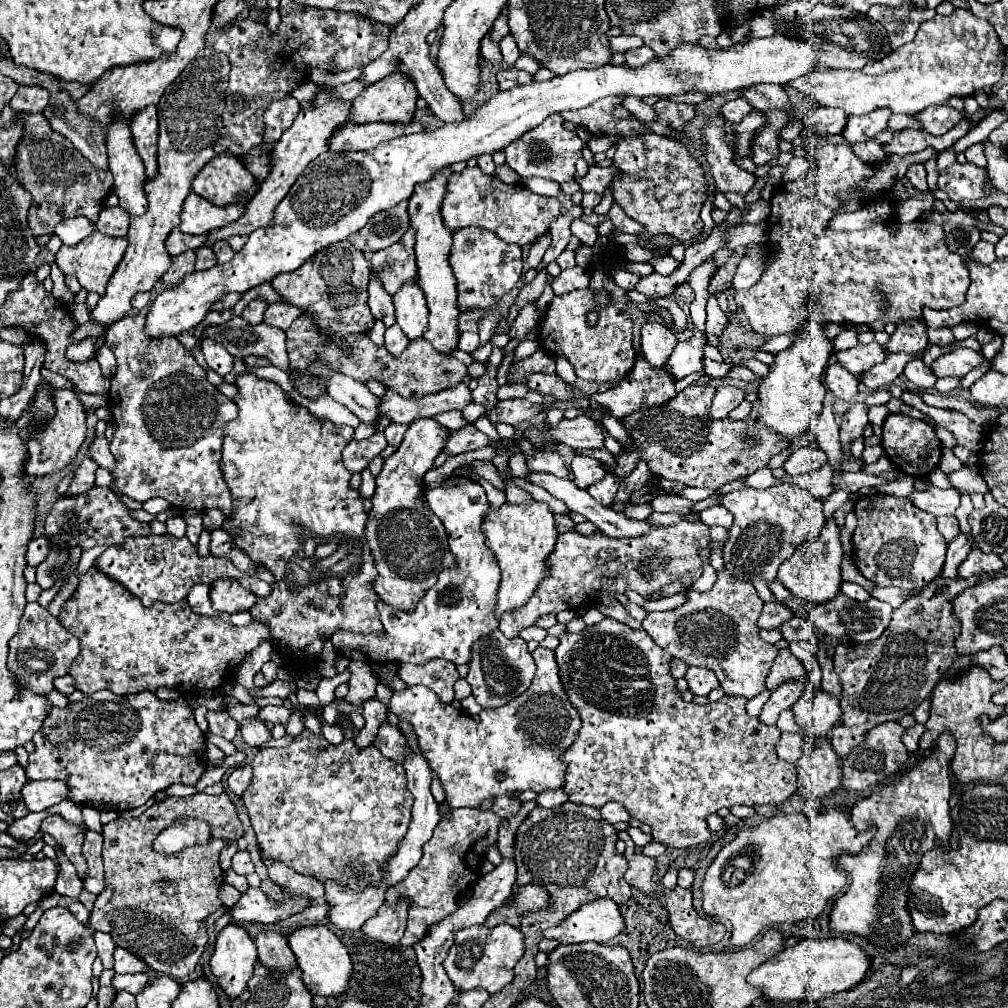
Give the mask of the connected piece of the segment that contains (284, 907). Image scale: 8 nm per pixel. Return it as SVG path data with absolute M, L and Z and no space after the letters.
M249 888L239 902L233 908L227 908L235 922L239 924L249 924L249 922L263 922L263 924L273 924L283 918L289 918L293 914L303 912L305 908L311 906L311 898L307 896L291 896L287 898L285 904L273 904L265 898L265 894L259 888Z

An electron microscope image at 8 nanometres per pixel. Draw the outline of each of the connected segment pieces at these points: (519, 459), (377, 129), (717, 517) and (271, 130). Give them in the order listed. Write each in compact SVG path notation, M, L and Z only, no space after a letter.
M517 453L510 459L509 467L514 476L529 481L528 467L522 453Z
M375 122L375 124L345 124L339 128L331 138L333 152L351 152L351 150L371 150L381 142L393 140L403 134L423 132L425 126L419 122L409 124L389 124L389 122Z
M711 506L703 510L699 516L707 526L723 526L727 530L731 528L731 522L733 522L733 514L725 510L725 506Z
M291 96L271 103L263 114L263 120L265 120L263 142L277 144L281 134L291 128L291 124L293 124L293 120L299 111L299 101Z

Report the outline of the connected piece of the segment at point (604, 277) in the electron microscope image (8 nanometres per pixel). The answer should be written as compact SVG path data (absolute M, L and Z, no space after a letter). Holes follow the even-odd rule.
M609 248L605 252L605 256L601 254L601 264L591 266L589 274L591 274L591 284L585 290L573 290L561 296L553 296L545 318L541 318L539 322L539 334L537 334L537 342L543 350L547 350L553 356L565 356L573 368L575 374L579 378L585 380L595 380L595 382L611 382L611 380L619 380L625 378L631 372L631 366L635 362L635 348L631 346L631 318L629 314L625 314L625 306L629 304L627 292L623 288L619 288L613 282L613 272L619 270L619 264L623 262L621 252L613 254L613 250L619 248ZM607 290L613 300L603 308L595 304L595 294ZM597 310L599 312L599 324L597 326L589 326L587 324L587 312Z

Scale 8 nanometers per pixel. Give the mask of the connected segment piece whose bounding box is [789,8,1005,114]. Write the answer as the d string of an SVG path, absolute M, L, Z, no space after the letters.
M955 8L951 16L935 16L921 24L913 42L893 50L887 58L867 64L863 70L817 70L805 78L789 82L791 88L811 96L821 106L837 106L847 114L869 114L879 108L889 108L893 114L919 114L927 106L947 104L951 96L973 96L977 88L999 82L1005 66L1003 46L989 22L977 18L971 10Z

